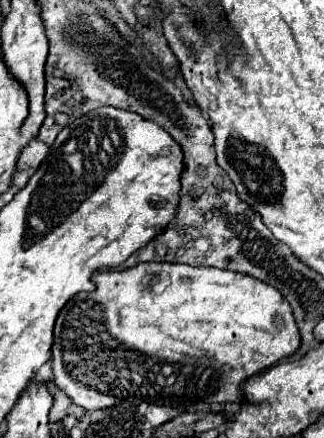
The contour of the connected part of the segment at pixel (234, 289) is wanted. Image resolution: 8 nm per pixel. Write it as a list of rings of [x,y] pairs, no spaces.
[[[140,263],[124,271],[92,275],[96,291],[74,295],[58,313],[52,343],[54,383],[84,411],[116,403],[242,403],[242,383],[300,349],[290,303],[278,289],[244,273],[190,267],[184,263]]]

